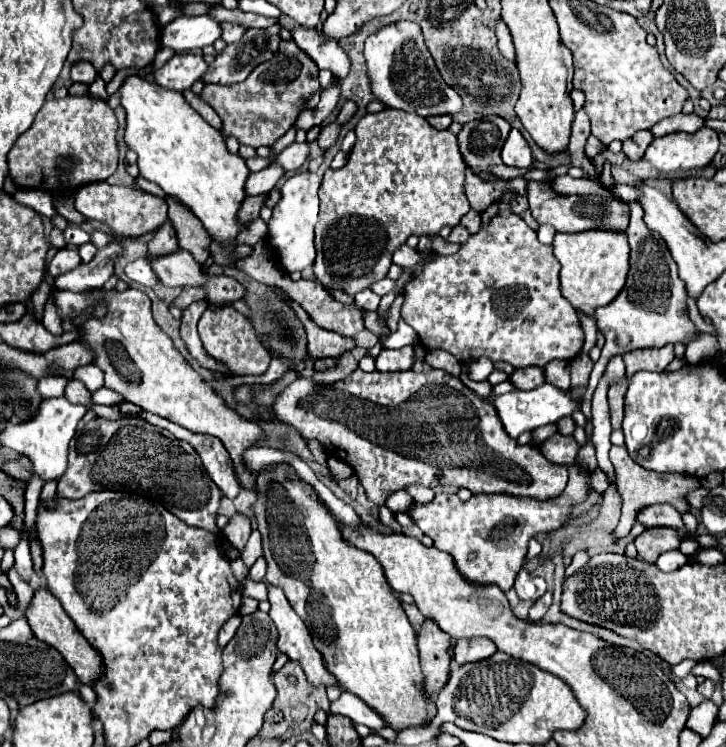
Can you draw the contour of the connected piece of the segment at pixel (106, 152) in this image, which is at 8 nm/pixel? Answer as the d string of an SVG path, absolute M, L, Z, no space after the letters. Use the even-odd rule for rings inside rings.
M86 94L86 96L66 96L62 100L58 100L58 98L48 100L42 106L42 110L38 112L32 128L28 132L24 132L16 140L14 148L10 150L10 156L8 156L10 178L14 180L14 184L18 188L24 188L24 190L44 190L44 192L50 192L50 194L66 194L66 192L78 190L84 184L104 182L108 176L112 176L116 172L116 166L118 166L116 132L118 132L116 114L100 98L94 98L94 96ZM62 158L72 160L68 172L64 172L64 174L60 174L62 172Z

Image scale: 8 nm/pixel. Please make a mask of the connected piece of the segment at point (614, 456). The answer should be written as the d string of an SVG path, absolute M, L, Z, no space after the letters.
M612 446L610 448L610 460L612 460L614 470L616 470L616 490L622 496L622 518L620 518L620 524L616 528L616 536L618 538L628 536L630 528L636 522L636 514L646 506L668 502L680 514L686 512L688 510L688 506L684 502L686 492L700 486L700 480L696 480L692 476L682 476L682 474L666 474L666 476L662 476L658 472L650 472L650 470L638 466L638 464L634 464L634 460L630 460L630 454L626 452L626 446Z

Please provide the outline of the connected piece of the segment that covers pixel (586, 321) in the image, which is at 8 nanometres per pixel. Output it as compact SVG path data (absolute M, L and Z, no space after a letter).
M578 312L578 316L585 335L582 352L589 354L590 350L596 345L597 327L592 317L586 316L581 312Z

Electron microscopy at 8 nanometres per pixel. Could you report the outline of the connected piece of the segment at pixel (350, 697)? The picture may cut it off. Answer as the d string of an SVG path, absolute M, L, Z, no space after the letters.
M342 690L340 698L330 702L330 714L342 714L346 718L350 718L356 724L364 724L368 728L384 728L382 718L370 708L366 706L360 698L356 698L354 694Z

